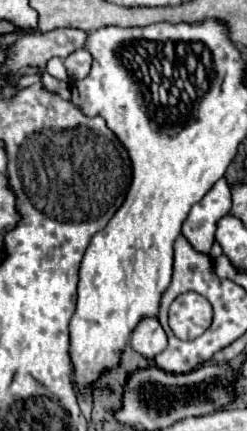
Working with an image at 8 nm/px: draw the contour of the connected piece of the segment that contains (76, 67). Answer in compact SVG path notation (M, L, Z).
M77 49L73 51L69 57L65 57L65 69L71 81L79 81L83 77L89 75L89 65L91 65L91 57L87 49Z

